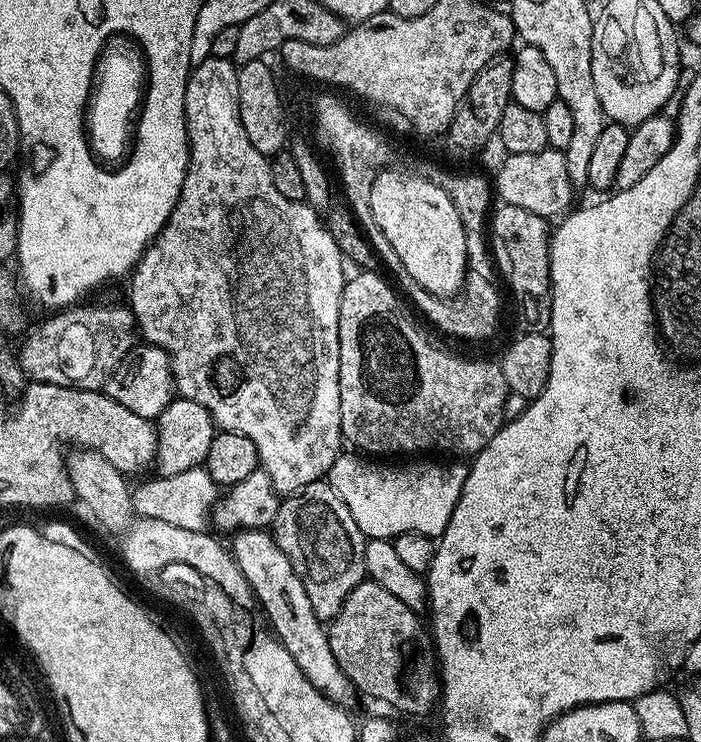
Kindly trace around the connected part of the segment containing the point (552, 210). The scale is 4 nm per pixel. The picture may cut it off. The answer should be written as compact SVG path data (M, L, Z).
M546 147L538 154L508 154L503 158L505 159L504 165L497 170L496 180L494 176L494 192L503 203L522 206L522 210L530 210L545 218L553 218L552 216L556 215L559 217L573 207L572 192L574 192L574 185L570 182L570 173L566 168L566 158L563 151Z

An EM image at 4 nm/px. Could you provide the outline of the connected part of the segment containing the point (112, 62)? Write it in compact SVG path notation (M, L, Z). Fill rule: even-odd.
M124 32L110 34L101 41L96 53L91 55L93 68L89 71L89 135L88 160L96 164L125 164L136 157L136 148L140 148L140 127L144 125L144 116L155 99L152 90L152 56L150 49L144 44L142 34L126 35Z

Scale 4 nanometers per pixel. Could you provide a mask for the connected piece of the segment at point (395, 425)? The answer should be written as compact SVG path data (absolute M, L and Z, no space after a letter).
M360 272L353 280L351 277L342 290L342 306L338 306L341 437L347 443L349 440L353 449L376 458L400 458L403 452L475 458L506 423L504 407L509 391L499 363L495 359L467 360L435 348L404 313L397 289L381 276Z

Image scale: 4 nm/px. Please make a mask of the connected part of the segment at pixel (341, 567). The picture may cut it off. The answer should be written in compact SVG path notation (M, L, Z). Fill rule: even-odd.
M315 480L303 490L281 499L280 509L270 529L276 537L278 546L290 558L298 578L302 578L302 586L306 586L306 594L310 594L310 606L314 606L314 614L325 622L330 622L342 610L346 598L366 578L364 571L364 546L366 537L358 530L358 522L354 522L350 510L346 510L346 502L338 498L331 484L324 480Z

